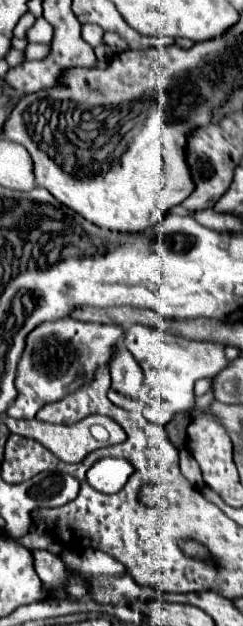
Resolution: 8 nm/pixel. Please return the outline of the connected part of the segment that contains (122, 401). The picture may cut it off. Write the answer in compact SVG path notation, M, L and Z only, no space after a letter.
M109 390L109 400L113 402L113 404L117 404L117 406L121 406L121 408L125 408L125 410L141 410L141 402L139 400L133 400L133 398L129 398L129 396L125 396L125 394L119 394L119 392L115 392L115 390Z

